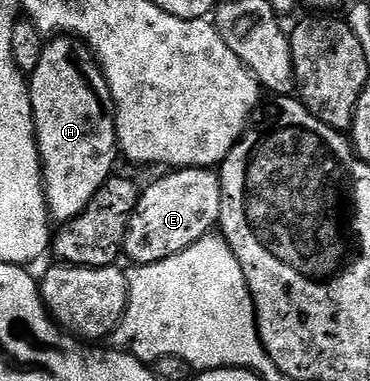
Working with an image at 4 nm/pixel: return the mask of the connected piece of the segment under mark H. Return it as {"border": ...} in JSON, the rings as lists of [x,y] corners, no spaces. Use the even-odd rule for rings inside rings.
{"border":[[[76,37],[50,38],[42,46],[39,65],[35,69],[35,73],[28,76],[27,82],[29,85],[29,104],[33,110],[33,124],[35,125],[35,133],[37,134],[37,148],[39,149],[39,157],[41,158],[41,188],[45,191],[45,204],[49,206],[49,218],[58,224],[70,223],[75,217],[79,217],[79,213],[83,213],[83,209],[87,209],[87,205],[95,197],[95,193],[99,193],[99,189],[114,174],[113,166],[116,165],[117,159],[119,160],[117,126],[113,120],[109,86],[105,80],[105,74],[101,72],[101,66],[97,63],[96,55],[89,50],[89,44],[82,43]]]}

